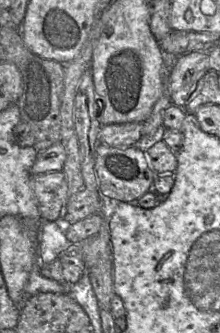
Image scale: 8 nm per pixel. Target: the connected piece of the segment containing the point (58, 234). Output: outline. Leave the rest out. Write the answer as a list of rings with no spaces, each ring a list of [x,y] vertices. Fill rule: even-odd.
[[[41,221],[39,231],[39,262],[41,270],[44,265],[52,263],[58,259],[59,255],[72,243],[66,238],[64,224],[60,221]]]

